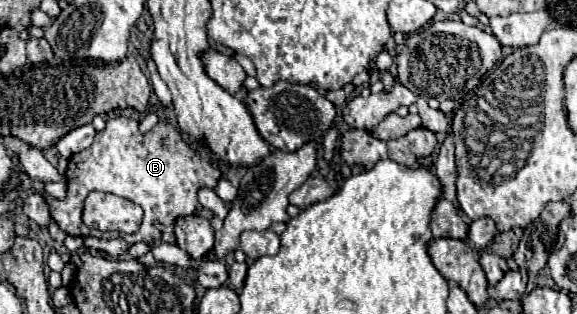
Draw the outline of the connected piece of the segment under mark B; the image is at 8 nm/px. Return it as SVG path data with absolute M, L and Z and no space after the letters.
M108 118L104 132L98 132L92 146L74 154L68 162L66 180L68 194L64 200L56 202L46 192L40 192L48 206L52 218L58 226L70 236L96 236L96 238L116 238L120 232L100 232L92 230L82 222L84 200L90 190L112 192L144 208L144 224L134 234L122 234L128 244L148 242L154 244L160 240L160 226L170 226L178 216L196 214L202 206L196 198L196 192L206 186L214 188L220 178L220 170L212 168L208 160L202 160L188 144L182 142L182 134L170 126L170 122L158 122L152 132L140 134L138 122L132 118Z

